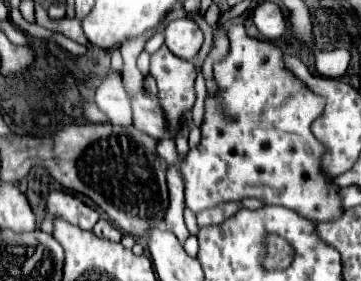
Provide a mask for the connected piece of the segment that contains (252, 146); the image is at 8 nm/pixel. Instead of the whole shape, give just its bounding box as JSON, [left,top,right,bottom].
[157,24,343,222]

